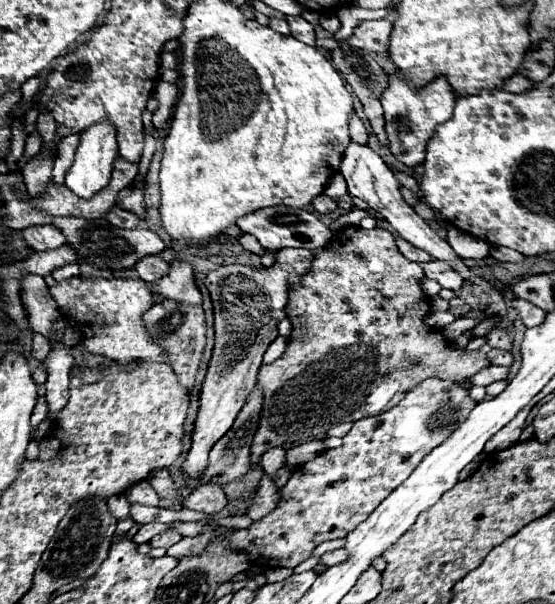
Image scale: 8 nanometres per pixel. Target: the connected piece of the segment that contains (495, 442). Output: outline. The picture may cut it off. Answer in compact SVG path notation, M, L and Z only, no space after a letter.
M529 403L513 421L509 421L503 429L499 429L499 431L485 443L485 451L487 451L487 453L495 453L495 451L505 449L505 447L509 447L509 445L513 445L513 443L519 441L519 435L521 435L521 431L523 431L525 417L529 415L531 405L533 405L533 403Z

